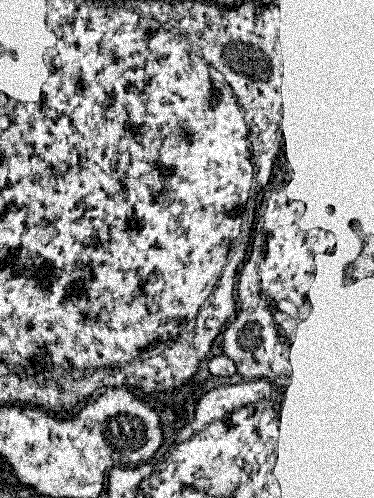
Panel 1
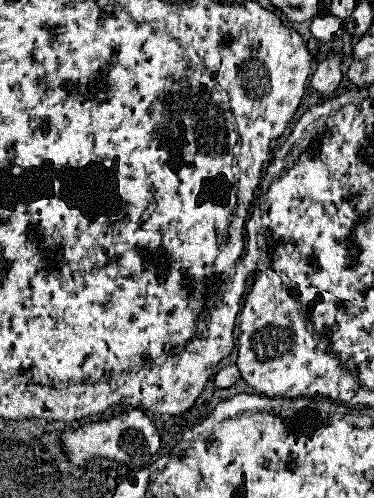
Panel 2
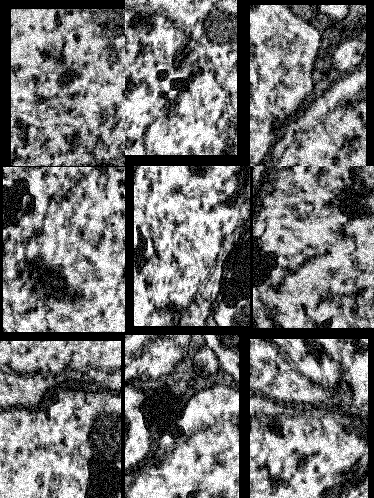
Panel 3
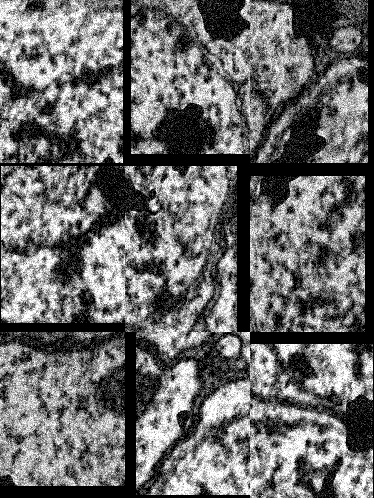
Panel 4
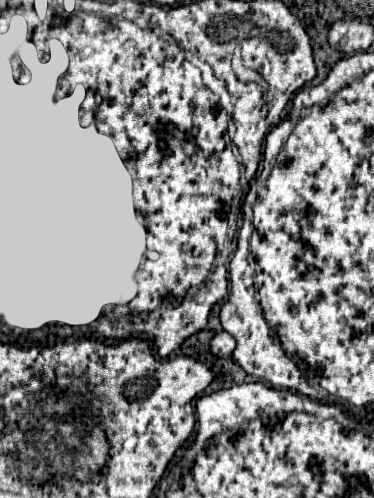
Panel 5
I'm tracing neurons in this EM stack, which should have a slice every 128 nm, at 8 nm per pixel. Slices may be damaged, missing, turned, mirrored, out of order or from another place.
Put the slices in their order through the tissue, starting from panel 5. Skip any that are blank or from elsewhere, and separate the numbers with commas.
5, 4, 3, 1, 2

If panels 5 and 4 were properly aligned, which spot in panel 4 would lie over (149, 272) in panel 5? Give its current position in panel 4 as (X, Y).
(137, 271)

